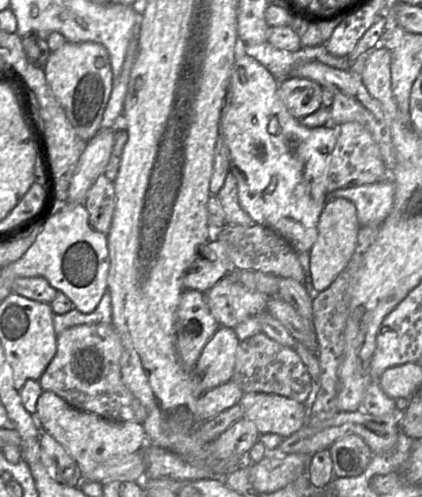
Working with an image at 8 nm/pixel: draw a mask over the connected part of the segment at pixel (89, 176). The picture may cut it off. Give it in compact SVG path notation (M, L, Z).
M123 114L117 117L112 128L100 129L87 143L71 180L67 202L84 204L88 190L104 174L112 153L115 133L121 130L126 130Z

